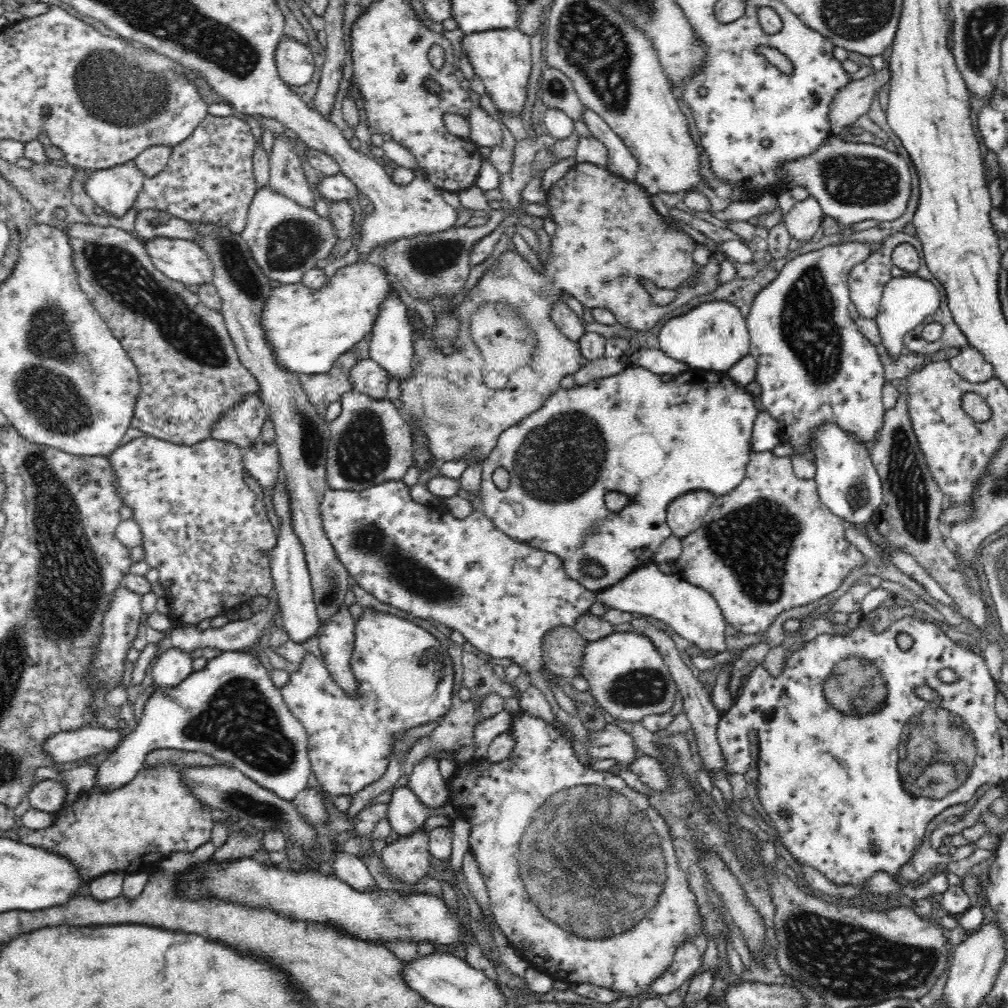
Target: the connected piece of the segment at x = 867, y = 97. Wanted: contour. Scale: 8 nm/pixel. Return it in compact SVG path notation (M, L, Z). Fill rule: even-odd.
M894 45L884 48L882 55L886 60L886 68L876 71L862 79L854 79L852 84L840 91L831 104L831 124L834 124L834 135L837 135L851 124L854 124L862 114L868 112L872 98L884 86L891 84L891 54Z

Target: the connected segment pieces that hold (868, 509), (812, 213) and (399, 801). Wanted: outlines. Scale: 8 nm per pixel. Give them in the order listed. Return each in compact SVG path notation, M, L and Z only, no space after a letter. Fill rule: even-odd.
M824 420L808 428L809 436L801 449L792 443L782 443L771 451L776 456L789 457L809 454L809 460L816 466L815 481L820 500L832 512L859 526L876 518L877 511L883 505L883 486L879 472L871 457L871 448L867 442L860 441L854 432L843 428L838 421Z
M808 196L802 202L796 202L783 217L783 227L796 240L807 243L818 229L825 224L826 216L814 197Z
M402 786L402 788L395 788L386 818L391 825L391 830L399 837L418 830L426 818L436 815L446 815L454 820L457 812L450 800L442 807L434 809L426 806L410 787Z

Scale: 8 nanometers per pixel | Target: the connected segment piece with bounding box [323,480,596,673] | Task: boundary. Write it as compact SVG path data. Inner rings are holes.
M388 480L380 484L366 488L362 491L354 490L330 490L324 498L323 506L323 527L335 548L336 554L342 561L342 564L348 569L351 578L355 578L358 584L372 593L380 602L391 604L392 606L411 614L414 617L423 618L424 620L432 618L444 626L451 628L453 631L461 632L472 646L478 650L490 655L493 658L508 658L514 663L519 664L523 673L538 672L543 668L544 653L542 653L542 640L548 630L556 626L574 626L574 620L584 614L590 606L596 602L596 592L588 590L578 581L568 578L564 572L564 565L556 555L540 549L522 544L512 537L502 532L496 525L495 521L479 508L472 511L466 518L458 519L452 514L438 514L438 510L432 510L428 505L420 504L415 501L410 494L410 489L402 480Z

